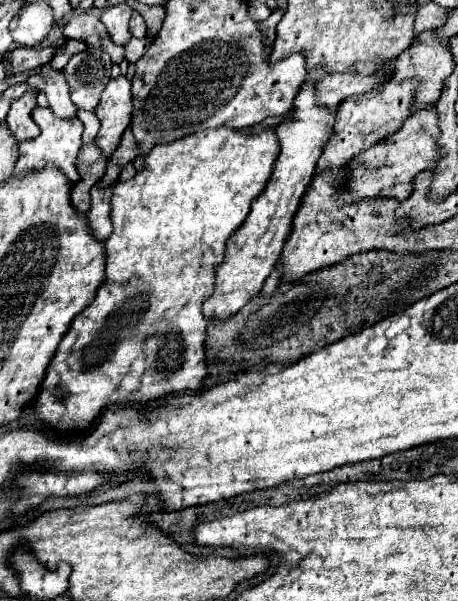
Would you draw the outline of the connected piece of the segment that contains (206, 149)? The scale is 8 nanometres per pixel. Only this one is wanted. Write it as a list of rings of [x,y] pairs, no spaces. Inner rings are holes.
[[[216,127],[206,129],[202,133],[192,133],[188,137],[180,137],[172,143],[156,145],[150,149],[148,157],[144,157],[142,171],[130,181],[122,181],[114,187],[112,195],[112,225],[114,231],[106,239],[106,281],[98,289],[96,299],[88,305],[70,325],[70,331],[64,335],[62,343],[54,359],[48,365],[46,377],[42,381],[42,389],[36,401],[38,421],[46,427],[52,427],[60,433],[72,429],[86,429],[92,421],[102,413],[108,405],[122,403],[144,403],[164,395],[192,393],[202,387],[202,379],[206,375],[204,361],[204,337],[206,337],[206,319],[202,313],[204,301],[214,293],[216,267],[224,261],[226,241],[230,235],[244,223],[250,213],[250,203],[264,191],[274,161],[280,153],[278,137],[274,127],[266,127],[262,131],[248,129],[232,129],[232,127]],[[134,295],[146,295],[144,299],[144,319],[140,321],[144,329],[126,329],[118,335],[104,361],[98,367],[90,367],[84,371],[84,351],[92,345],[98,345],[100,331],[106,323],[106,317],[128,311],[134,303]],[[150,335],[168,335],[162,339],[166,343],[160,345],[158,355],[144,357],[146,369],[168,369],[168,371],[142,371],[142,343]]]

